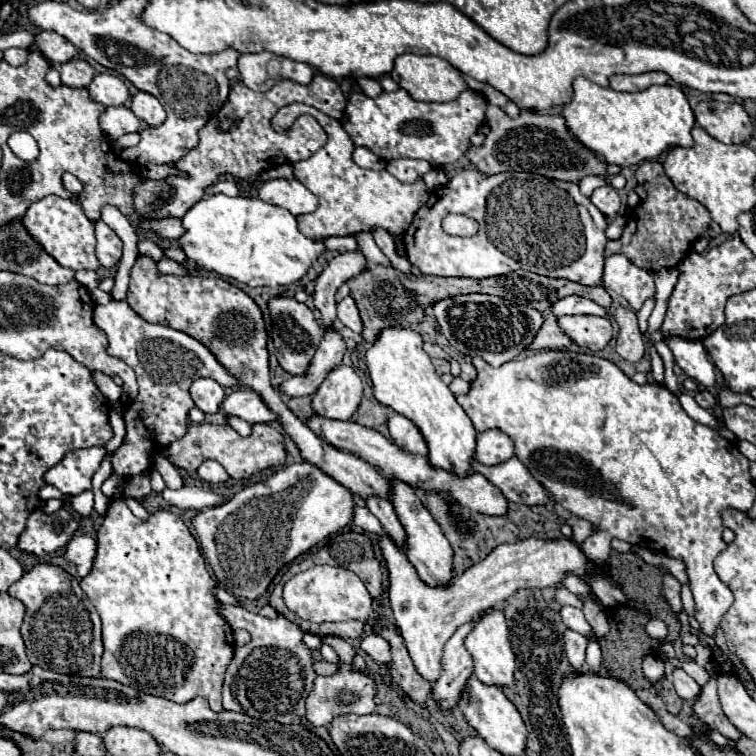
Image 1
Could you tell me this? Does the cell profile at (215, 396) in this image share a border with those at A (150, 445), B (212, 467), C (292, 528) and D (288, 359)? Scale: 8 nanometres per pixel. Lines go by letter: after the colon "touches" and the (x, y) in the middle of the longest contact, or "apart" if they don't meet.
A: touches (204, 377)
B: apart
C: apart
D: apart

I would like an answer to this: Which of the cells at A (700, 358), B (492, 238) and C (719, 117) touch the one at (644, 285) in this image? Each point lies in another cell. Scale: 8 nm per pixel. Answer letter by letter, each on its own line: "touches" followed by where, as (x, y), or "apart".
A: apart
B: touches (603, 270)
C: apart

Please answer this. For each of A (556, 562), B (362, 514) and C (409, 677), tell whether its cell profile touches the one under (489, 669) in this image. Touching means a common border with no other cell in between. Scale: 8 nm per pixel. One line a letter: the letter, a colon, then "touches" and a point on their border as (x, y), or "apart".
A: touches (486, 611)
B: apart
C: apart

